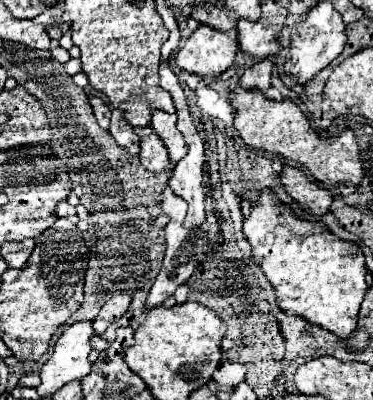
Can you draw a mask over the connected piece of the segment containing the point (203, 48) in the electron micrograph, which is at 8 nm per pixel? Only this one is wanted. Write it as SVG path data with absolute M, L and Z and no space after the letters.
M200 25L176 53L174 61L182 71L200 77L218 77L234 65L236 53L238 47L226 33Z

